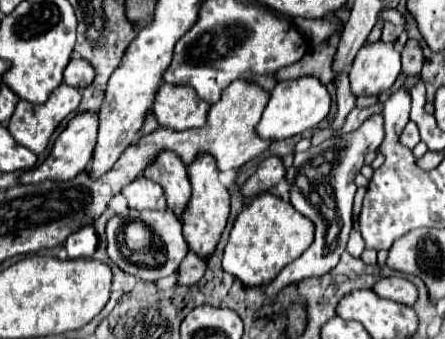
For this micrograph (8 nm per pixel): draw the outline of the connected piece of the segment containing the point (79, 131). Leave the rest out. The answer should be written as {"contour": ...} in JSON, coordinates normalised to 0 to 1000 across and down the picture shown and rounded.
{"contour":[[[182,330],[173,342],[164,342],[146,383],[133,395],[133,407],[124,413],[110,460],[101,466],[97,484],[61,501],[47,513],[43,537],[47,543],[92,543],[101,531],[119,531],[119,537],[151,537],[151,531],[164,531],[173,513],[182,513],[187,501],[196,501],[200,490],[200,472],[209,460],[209,425],[218,413],[218,336],[209,330]]]}

